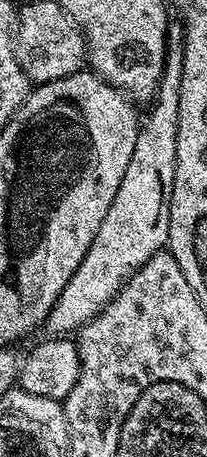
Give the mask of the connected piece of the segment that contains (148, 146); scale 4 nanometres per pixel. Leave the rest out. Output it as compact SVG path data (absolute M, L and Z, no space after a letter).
M171 21L167 24L167 48L165 49L165 65L161 73L161 81L155 94L146 108L147 116L142 116L137 145L133 145L133 157L129 157L129 165L125 169L125 177L121 177L121 186L117 188L117 197L113 197L113 205L109 205L109 213L105 213L105 221L101 221L101 229L97 229L97 237L93 237L93 245L89 245L89 253L81 261L77 273L69 277L69 285L61 289L59 300L47 314L46 326L52 327L55 333L75 333L89 322L95 315L107 308L116 293L122 289L133 272L149 257L167 247L169 237L169 201L173 193L173 173L177 161L177 121L181 105L181 69L185 61L185 45L183 44L183 24Z

